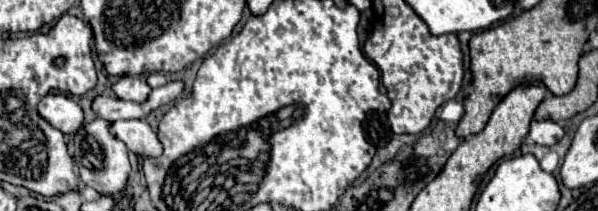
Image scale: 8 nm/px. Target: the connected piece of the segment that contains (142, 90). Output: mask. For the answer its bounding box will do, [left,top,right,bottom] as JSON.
[114,77,150,101]

